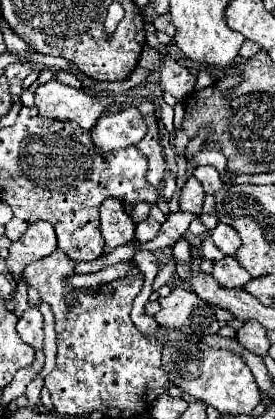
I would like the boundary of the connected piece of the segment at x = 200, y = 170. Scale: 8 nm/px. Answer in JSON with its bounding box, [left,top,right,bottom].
[193,165,223,193]

